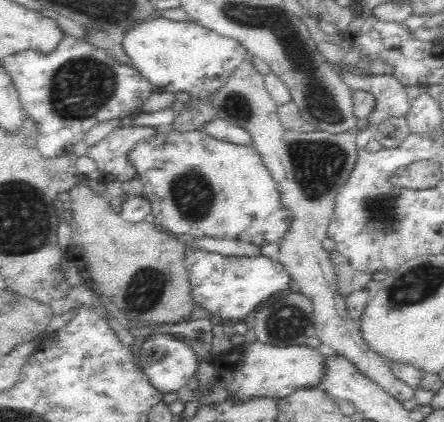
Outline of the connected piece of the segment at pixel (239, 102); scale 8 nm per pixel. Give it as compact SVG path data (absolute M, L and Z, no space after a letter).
M247 53L224 86L206 99L207 105L215 111L217 117L251 131L255 150L262 155L265 166L275 176L283 202L292 210L294 220L288 233L279 242L277 256L298 283L298 292L311 301L314 336L319 338L322 346L349 360L365 378L376 382L399 401L411 405L413 387L390 371L384 357L365 341L359 324L349 315L345 296L338 289L334 261L323 245L323 241L329 237L328 228L337 195L359 162L360 150L355 145L356 131L332 133L316 128L313 132L303 132L301 140L281 140L285 138L286 130L278 119L276 104L263 82L265 77L255 66L255 55Z

